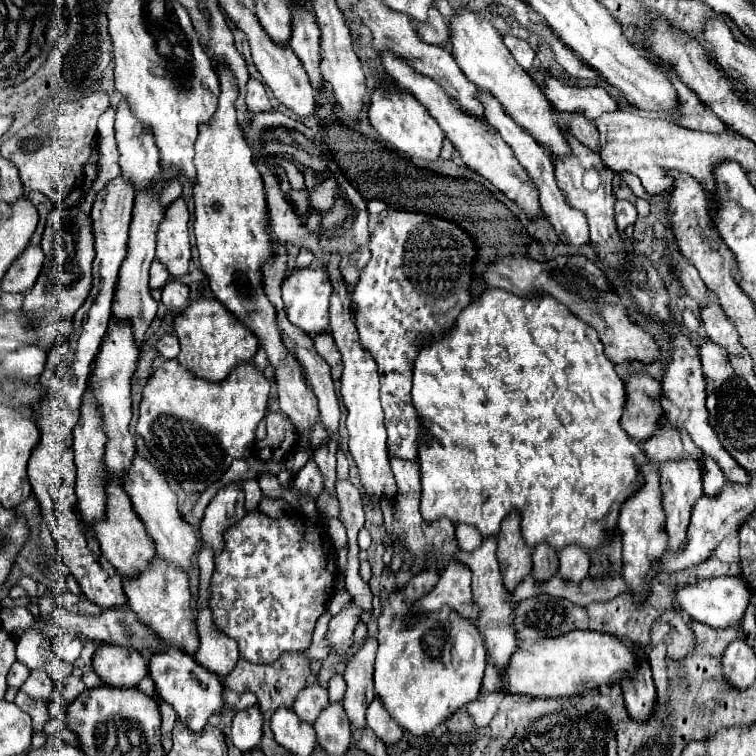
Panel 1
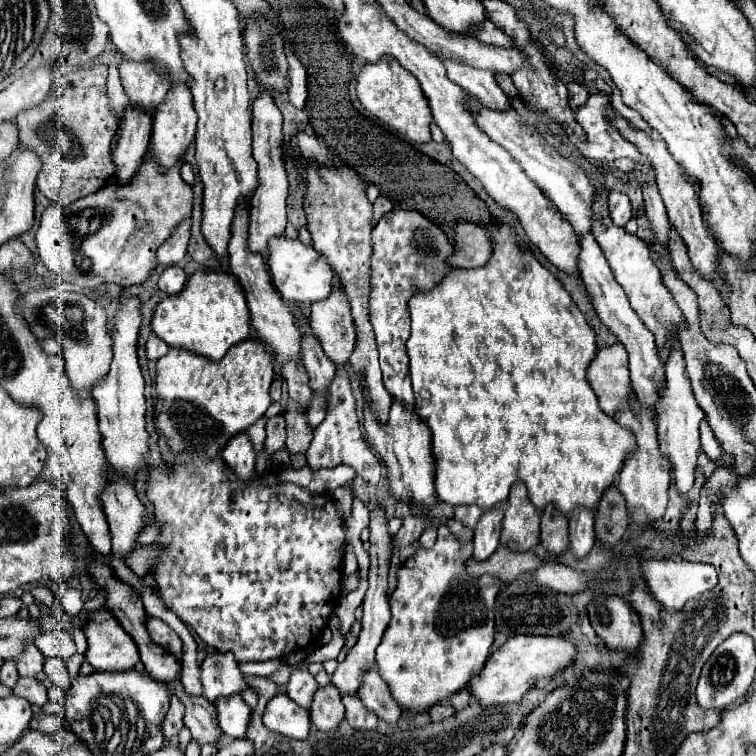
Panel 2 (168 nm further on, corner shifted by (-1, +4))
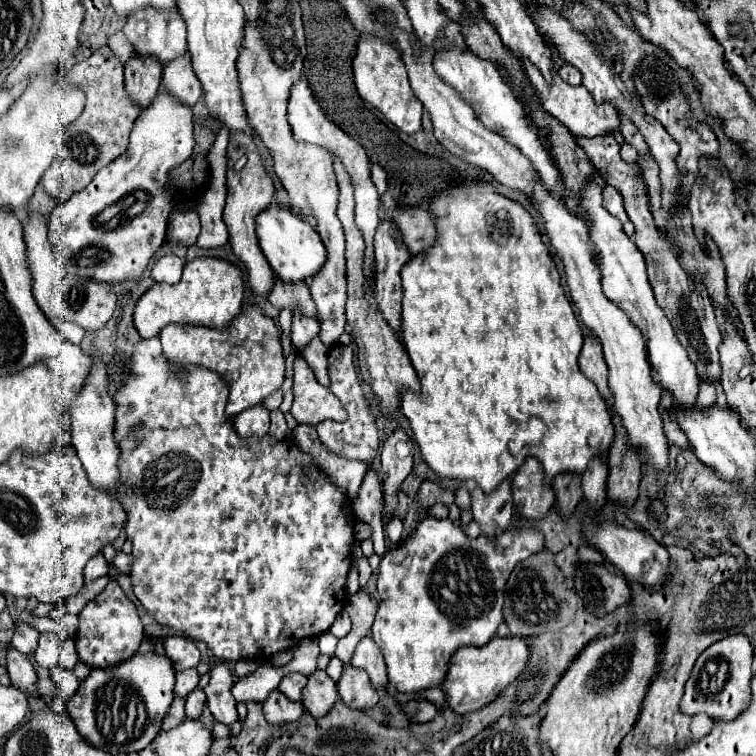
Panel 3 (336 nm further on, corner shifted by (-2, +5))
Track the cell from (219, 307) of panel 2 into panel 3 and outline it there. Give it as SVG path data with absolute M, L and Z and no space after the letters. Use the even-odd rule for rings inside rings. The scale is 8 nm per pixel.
M199 257L195 261L185 263L183 269L183 279L179 285L161 285L155 283L139 301L135 307L135 327L139 331L139 335L143 339L151 339L157 337L161 333L161 329L165 325L199 325L199 327L211 327L211 329L219 329L225 331L229 327L229 323L241 313L241 305L243 305L243 273L239 267L235 267L229 261L223 259L215 259L215 257Z

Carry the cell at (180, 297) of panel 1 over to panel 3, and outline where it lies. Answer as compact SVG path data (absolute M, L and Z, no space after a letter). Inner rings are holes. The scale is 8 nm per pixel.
M169 253L169 255L163 255L163 257L157 257L157 261L153 263L153 269L151 269L151 277L157 281L157 283L169 283L169 285L177 285L181 281L181 273L183 273L183 261Z

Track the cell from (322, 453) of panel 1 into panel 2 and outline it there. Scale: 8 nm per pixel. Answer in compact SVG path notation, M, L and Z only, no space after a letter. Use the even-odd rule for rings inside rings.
M312 334L302 336L300 352L302 352L302 364L310 374L310 388L320 396L328 398L326 390L328 390L328 382L332 382L334 378L334 370L336 370L334 362L324 354L320 340Z

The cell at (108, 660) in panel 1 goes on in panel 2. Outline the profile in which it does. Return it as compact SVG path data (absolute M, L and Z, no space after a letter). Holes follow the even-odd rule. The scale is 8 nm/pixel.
M104 604L88 612L84 632L88 638L86 660L94 666L94 670L124 672L134 668L140 660L136 642Z

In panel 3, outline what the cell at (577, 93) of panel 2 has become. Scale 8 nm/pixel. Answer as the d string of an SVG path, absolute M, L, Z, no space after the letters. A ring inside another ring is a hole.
M565 63L565 65L559 67L559 75L561 75L563 81L567 81L567 83L573 85L573 87L581 85L581 73L579 73L573 65L569 65L569 63Z

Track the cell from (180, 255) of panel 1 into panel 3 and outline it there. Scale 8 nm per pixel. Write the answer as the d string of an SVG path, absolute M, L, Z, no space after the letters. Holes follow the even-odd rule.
M159 91L157 99L145 109L145 113L137 117L127 151L113 163L105 165L83 191L71 195L69 201L53 209L49 221L49 243L53 247L55 261L67 271L67 275L93 279L97 283L123 283L129 279L139 279L143 275L149 261L157 257L163 245L167 217L177 201L169 173L173 167L191 159L195 151L191 117L193 113L189 107L179 105L165 91ZM103 213L113 215L105 219Z

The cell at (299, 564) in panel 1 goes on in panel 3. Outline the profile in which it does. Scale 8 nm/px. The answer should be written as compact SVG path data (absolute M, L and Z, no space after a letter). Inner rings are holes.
M159 337L143 339L135 345L131 357L131 373L127 375L123 385L117 391L117 423L115 423L115 439L121 449L121 505L127 513L125 533L133 543L133 565L131 565L131 581L137 599L143 607L155 617L157 623L167 625L179 633L185 633L189 639L203 641L215 657L225 661L269 661L275 653L297 647L303 639L319 637L325 633L335 617L345 607L345 577L351 567L351 547L355 541L355 517L349 499L327 479L325 475L311 475L319 471L313 463L311 455L303 453L291 439L275 441L269 435L259 439L241 439L233 429L233 419L225 415L227 403L227 387L221 377L203 367L191 366L176 374L175 365L171 365L161 355Z

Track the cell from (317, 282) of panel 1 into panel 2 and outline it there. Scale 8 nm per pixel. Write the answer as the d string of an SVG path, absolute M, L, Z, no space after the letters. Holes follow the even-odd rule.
M276 236L268 242L268 266L278 292L290 302L312 304L328 296L332 290L334 270L312 244L302 244L300 240L290 240L286 236Z

